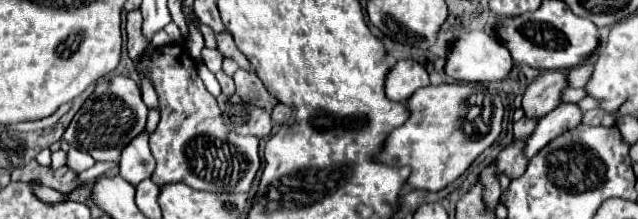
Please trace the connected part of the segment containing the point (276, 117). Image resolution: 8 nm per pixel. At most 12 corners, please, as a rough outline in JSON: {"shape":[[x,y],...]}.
{"shape":[[285,104],[273,108],[271,118],[283,124],[291,118],[291,108]]}

